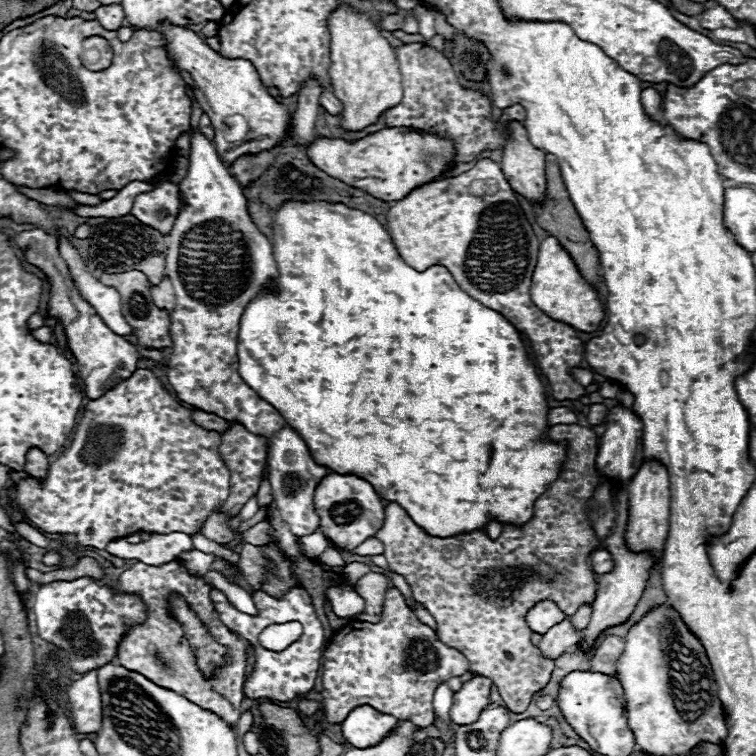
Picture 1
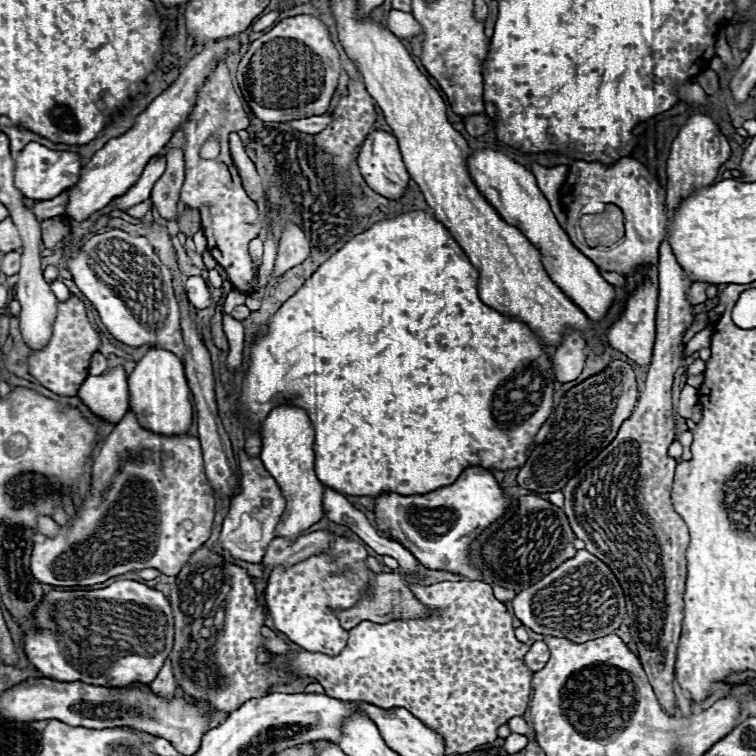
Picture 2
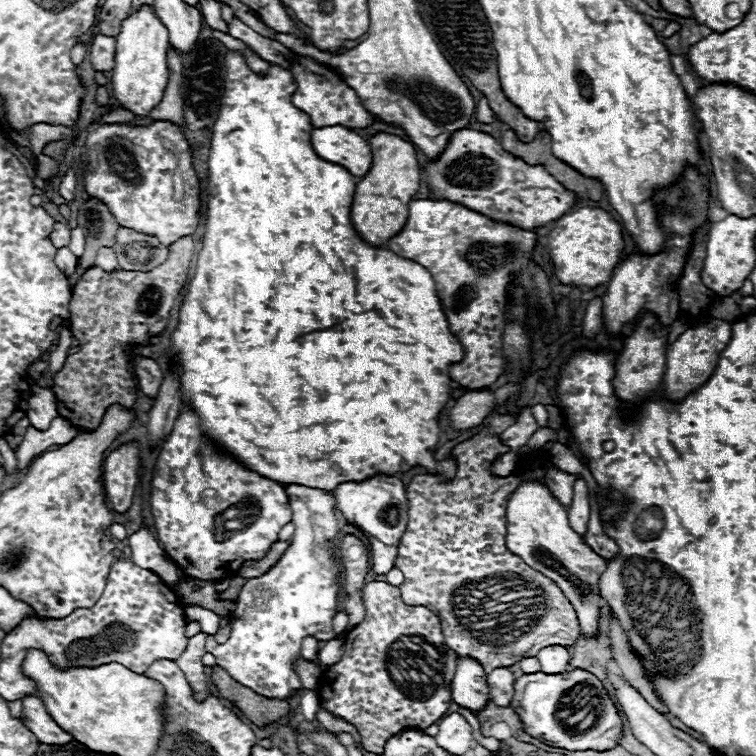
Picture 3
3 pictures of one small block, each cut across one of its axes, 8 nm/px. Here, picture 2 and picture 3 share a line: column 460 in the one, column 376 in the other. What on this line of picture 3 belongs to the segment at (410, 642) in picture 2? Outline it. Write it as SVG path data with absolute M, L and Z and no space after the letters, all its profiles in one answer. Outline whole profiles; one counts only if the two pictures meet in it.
M378 580L368 582L362 588L362 600L366 606L366 616L358 626L354 626L346 634L344 656L338 664L334 664L322 674L318 696L326 710L348 720L352 726L358 728L364 750L382 754L386 740L394 734L406 728L428 728L446 714L446 710L452 704L450 690L458 656L450 648L440 644L444 642L440 618L424 606L404 604L398 594L398 586Z

